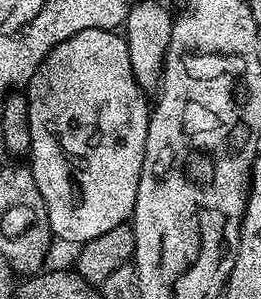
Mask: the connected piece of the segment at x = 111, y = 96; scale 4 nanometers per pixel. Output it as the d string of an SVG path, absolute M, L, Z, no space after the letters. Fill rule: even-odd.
M99 28L80 30L80 34L72 34L72 38L57 44L44 58L44 62L40 62L40 66L25 89L24 95L30 101L28 122L32 130L28 166L34 172L34 181L44 198L51 233L57 238L67 239L68 242L74 242L81 246L89 242L90 239L98 238L100 234L107 233L113 227L126 224L134 214L136 190L140 186L140 170L144 166L144 158L146 157L146 139L148 138L152 104L149 99L146 101L147 93L137 84L136 74L132 70L132 61L128 58L125 35L114 30L100 30Z

